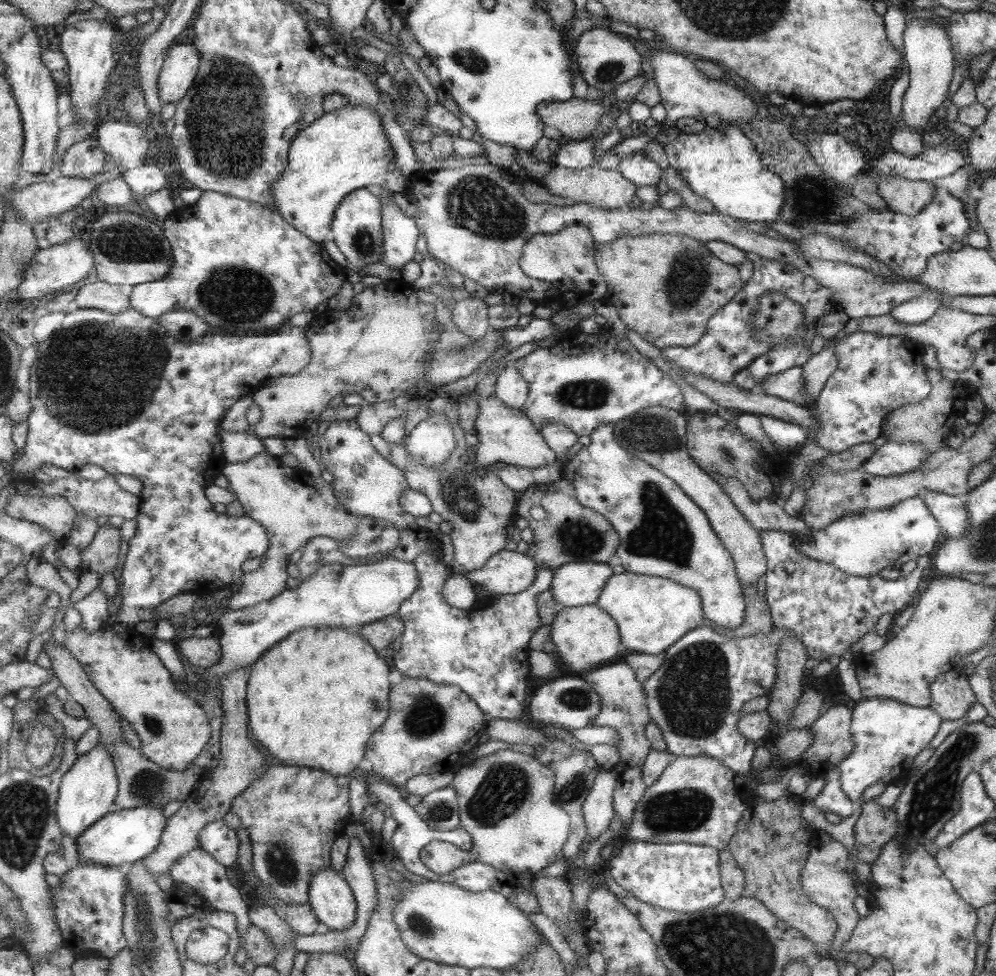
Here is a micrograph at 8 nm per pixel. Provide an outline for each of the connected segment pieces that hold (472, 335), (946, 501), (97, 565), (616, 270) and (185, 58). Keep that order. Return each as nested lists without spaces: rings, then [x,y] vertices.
[[[481,298],[457,300],[452,308],[453,323],[473,341],[485,339],[493,330],[487,304]]]
[[[926,490],[923,502],[937,519],[937,524],[948,538],[959,538],[966,533],[968,514],[963,497],[941,494],[939,491]]]
[[[106,523],[98,528],[92,543],[79,552],[84,572],[96,572],[102,579],[119,566],[122,532],[120,528]]]
[[[655,232],[644,234],[643,236],[634,236],[633,238],[630,236],[622,236],[607,244],[595,244],[594,250],[595,266],[598,268],[598,273],[602,276],[606,284],[606,292],[603,300],[615,307],[621,322],[628,330],[639,334],[645,342],[651,343],[651,345],[659,350],[666,348],[666,346],[683,346],[683,348],[687,348],[700,342],[703,334],[706,333],[706,325],[710,318],[717,313],[723,305],[726,305],[727,302],[734,297],[733,294],[738,293],[739,290],[742,289],[741,286],[743,286],[743,282],[739,280],[741,275],[737,274],[738,270],[735,270],[735,265],[724,263],[721,259],[715,258],[714,255],[706,249],[705,243],[695,238],[689,238],[688,236],[658,234]]]
[[[194,43],[171,48],[159,77],[159,94],[162,104],[178,104],[193,88],[198,77],[202,55]]]

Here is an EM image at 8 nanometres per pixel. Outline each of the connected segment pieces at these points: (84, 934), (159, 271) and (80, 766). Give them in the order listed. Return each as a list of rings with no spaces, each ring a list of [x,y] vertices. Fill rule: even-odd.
[[[78,864],[60,878],[61,886],[51,888],[54,894],[54,916],[62,930],[66,947],[76,955],[115,959],[128,947],[123,930],[126,917],[125,896],[131,888],[126,869],[113,866]]]
[[[111,212],[99,219],[91,233],[91,250],[95,250],[98,280],[128,289],[166,277],[174,262],[173,246],[161,223],[127,212]]]
[[[96,745],[93,749],[79,756],[77,762],[62,776],[58,798],[58,820],[62,832],[73,838],[76,843],[101,818],[109,814],[109,808],[116,804],[120,780],[118,770],[105,745]]]

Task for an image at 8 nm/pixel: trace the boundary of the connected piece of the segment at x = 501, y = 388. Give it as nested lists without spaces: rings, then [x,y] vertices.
[[[508,364],[499,374],[496,397],[507,407],[523,412],[525,411],[523,406],[526,405],[527,394],[529,394],[529,388],[525,379],[519,375],[518,368]]]

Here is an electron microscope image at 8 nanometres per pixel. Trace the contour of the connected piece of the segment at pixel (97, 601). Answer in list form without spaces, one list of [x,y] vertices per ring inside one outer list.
[[[100,588],[88,594],[83,600],[72,603],[72,606],[82,612],[82,624],[90,634],[99,632],[103,624],[111,618],[108,598]]]

